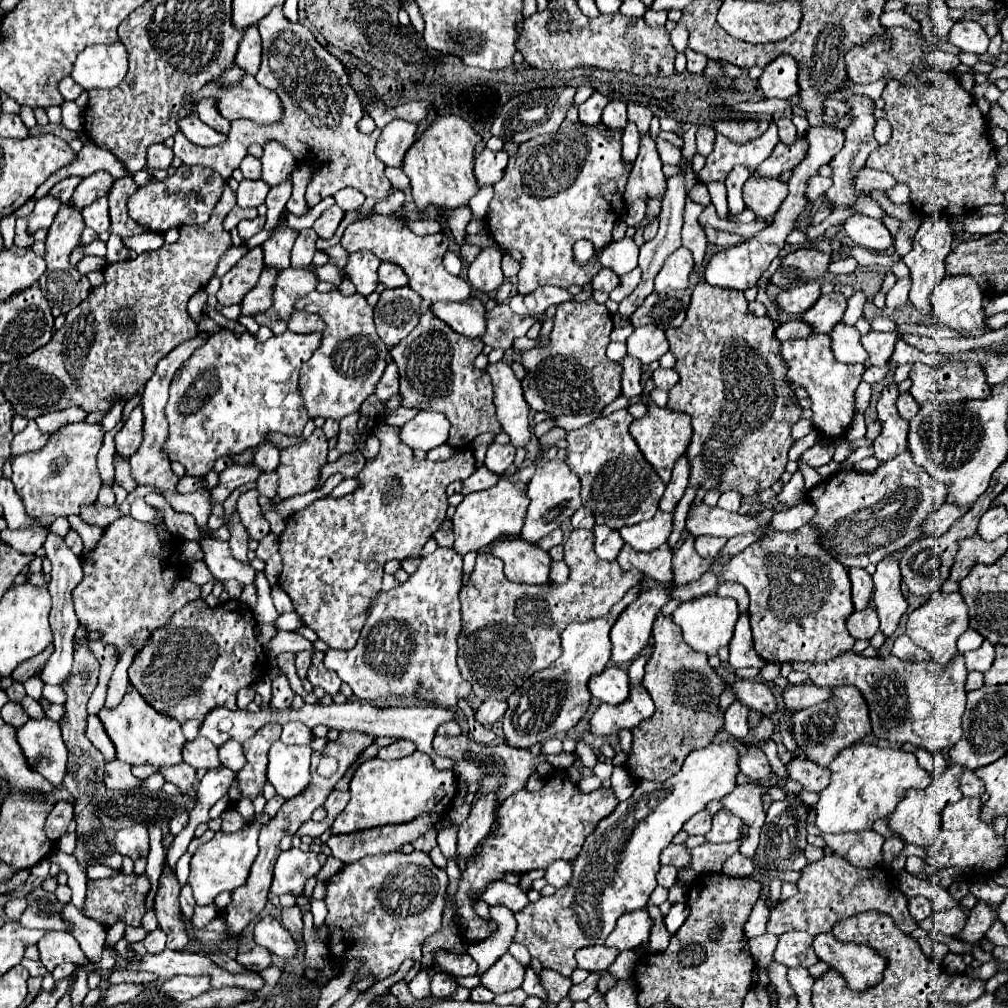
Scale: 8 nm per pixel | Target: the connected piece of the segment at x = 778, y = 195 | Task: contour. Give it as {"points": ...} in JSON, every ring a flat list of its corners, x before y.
{"points":[[751,175,743,187,743,201,757,213,757,219,771,219,787,195,787,183]]}

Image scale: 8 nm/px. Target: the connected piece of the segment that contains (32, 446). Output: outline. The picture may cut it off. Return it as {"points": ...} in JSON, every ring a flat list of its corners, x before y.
{"points":[[29,421,27,429,17,433,11,441,11,453,13,455,23,455,23,453,29,453,29,451,37,451,41,449,47,441,51,439,49,433,43,433,39,431,37,423,35,421]]}

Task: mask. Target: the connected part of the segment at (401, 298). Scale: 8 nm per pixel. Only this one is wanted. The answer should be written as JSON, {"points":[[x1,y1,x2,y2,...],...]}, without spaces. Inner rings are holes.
{"points":[[409,285,381,293,375,307,375,325,389,349,415,329,421,317,421,303,421,297]]}

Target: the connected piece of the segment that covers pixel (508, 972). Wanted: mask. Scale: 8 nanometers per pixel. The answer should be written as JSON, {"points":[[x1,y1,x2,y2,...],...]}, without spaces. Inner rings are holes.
{"points":[[505,953,495,965,491,965,483,973,481,985,487,987,489,991,493,991,495,995,499,995,499,993,507,993,507,991,519,989,523,979,525,979,523,965,519,961,515,961,509,953]]}

